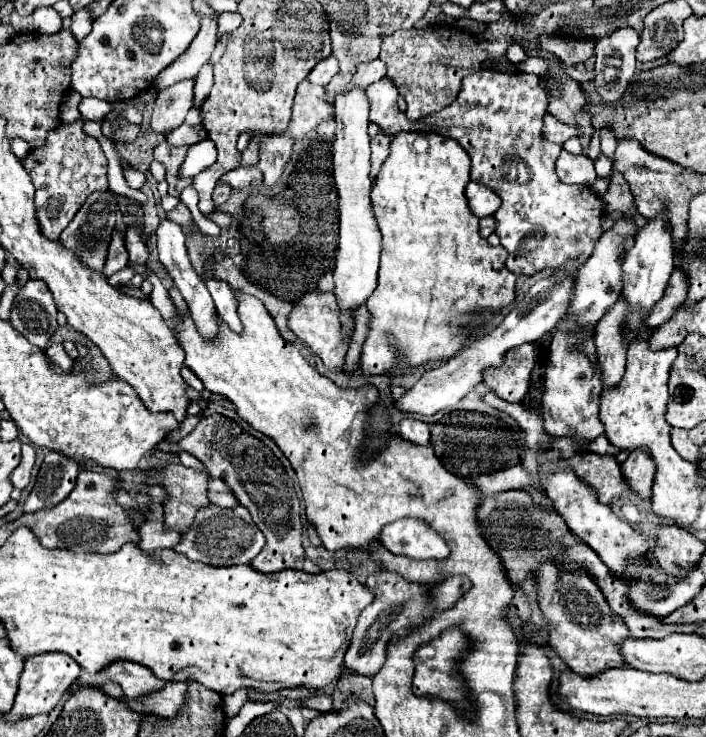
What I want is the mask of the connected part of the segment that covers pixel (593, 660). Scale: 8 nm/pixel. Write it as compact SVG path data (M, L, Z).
M556 561L540 565L538 581L538 601L548 619L548 643L564 659L564 663L582 677L596 677L606 669L620 667L624 657L620 653L620 641L632 637L624 621L612 613L598 585L586 571L564 571Z

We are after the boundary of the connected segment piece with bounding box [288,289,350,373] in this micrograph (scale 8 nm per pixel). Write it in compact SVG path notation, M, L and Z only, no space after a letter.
M308 291L304 293L292 307L292 313L288 317L288 327L292 333L304 341L330 371L340 371L344 367L344 355L350 345L350 341L342 341L342 325L340 325L340 309L336 305L336 297L330 291Z

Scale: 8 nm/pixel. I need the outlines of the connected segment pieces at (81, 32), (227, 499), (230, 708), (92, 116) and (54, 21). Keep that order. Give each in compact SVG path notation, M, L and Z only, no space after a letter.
M88 7L84 9L78 9L74 15L72 15L72 25L70 25L70 31L74 35L74 39L80 43L90 31L92 31L92 21L94 21L94 15Z
M210 491L210 501L214 505L220 505L220 507L234 507L234 505L238 505L238 501L236 501L236 497L232 493L212 493Z
M240 689L240 691L224 697L224 713L226 713L226 717L234 717L246 701L248 701L248 689Z
M94 97L82 99L78 109L80 109L82 121L98 121L98 123L102 123L104 117L112 113L112 105L108 101L100 101L100 99L94 99Z
M40 7L34 11L34 31L36 33L58 33L62 29L62 17L52 7Z

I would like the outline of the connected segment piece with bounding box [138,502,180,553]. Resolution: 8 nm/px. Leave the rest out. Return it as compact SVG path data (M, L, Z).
M151 502L150 509L152 509L152 515L140 525L142 539L138 545L148 553L156 549L164 549L164 547L174 547L180 541L180 535L174 529L166 529L163 506Z

